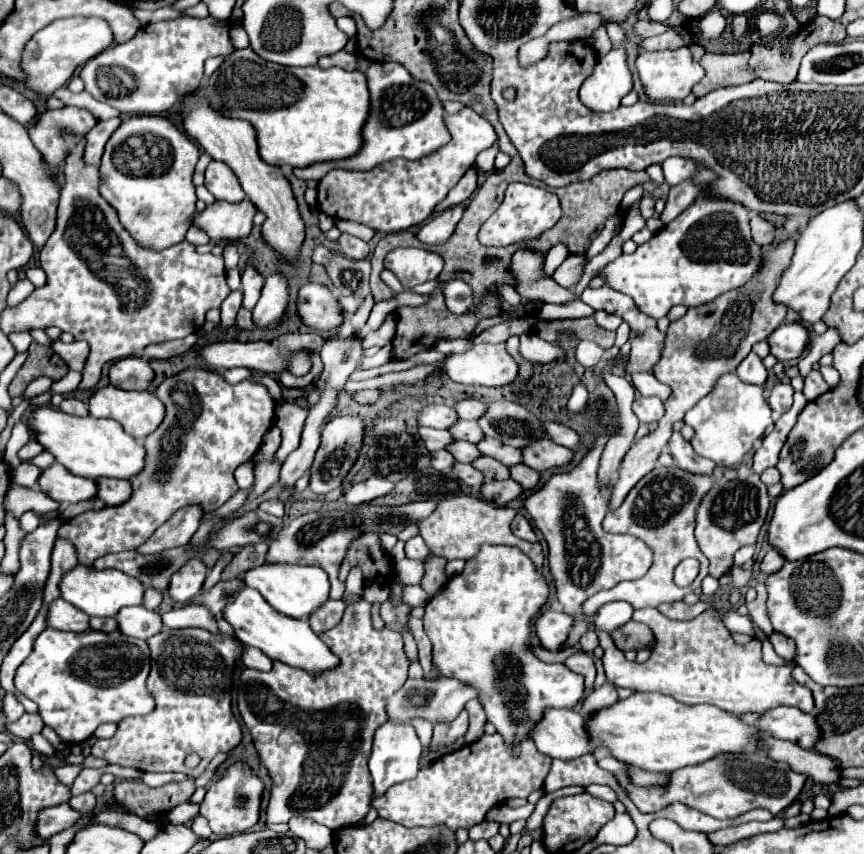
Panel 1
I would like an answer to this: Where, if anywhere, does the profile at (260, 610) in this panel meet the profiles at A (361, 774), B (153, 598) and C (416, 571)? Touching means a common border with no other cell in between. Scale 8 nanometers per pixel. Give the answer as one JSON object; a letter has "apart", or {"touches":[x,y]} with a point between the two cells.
{"A":{"touches":[309,672]},"B":"apart","C":"apart"}

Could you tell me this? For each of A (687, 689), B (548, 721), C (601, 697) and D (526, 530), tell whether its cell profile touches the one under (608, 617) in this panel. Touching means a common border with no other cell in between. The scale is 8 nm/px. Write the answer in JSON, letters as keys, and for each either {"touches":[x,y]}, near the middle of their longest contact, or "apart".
{"A":{"touches":[601,629]},"B":"apart","C":"apart","D":"apart"}

